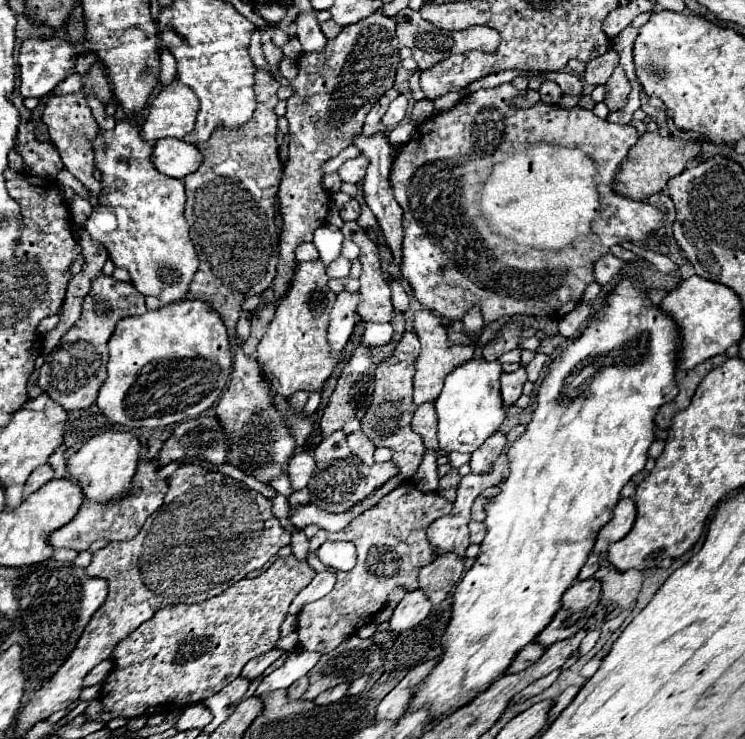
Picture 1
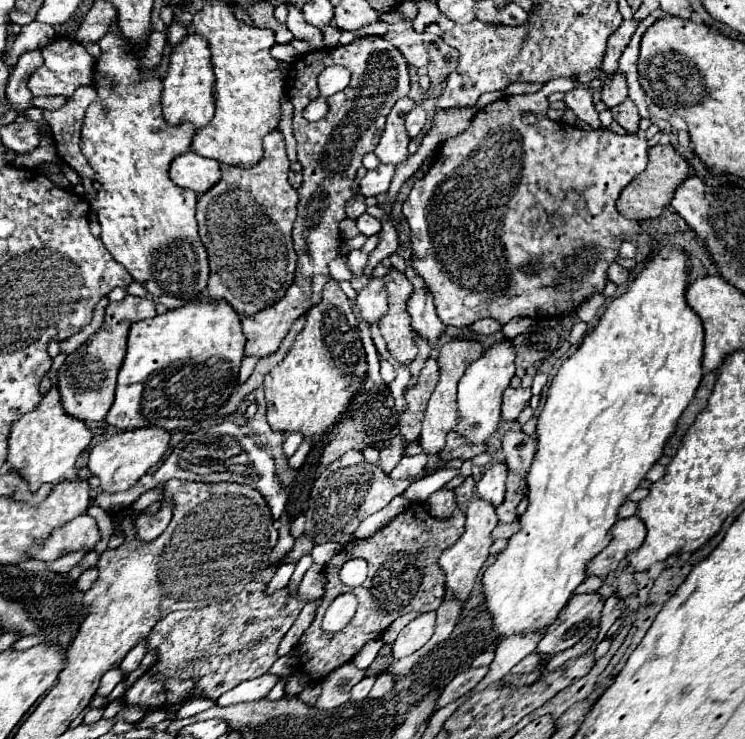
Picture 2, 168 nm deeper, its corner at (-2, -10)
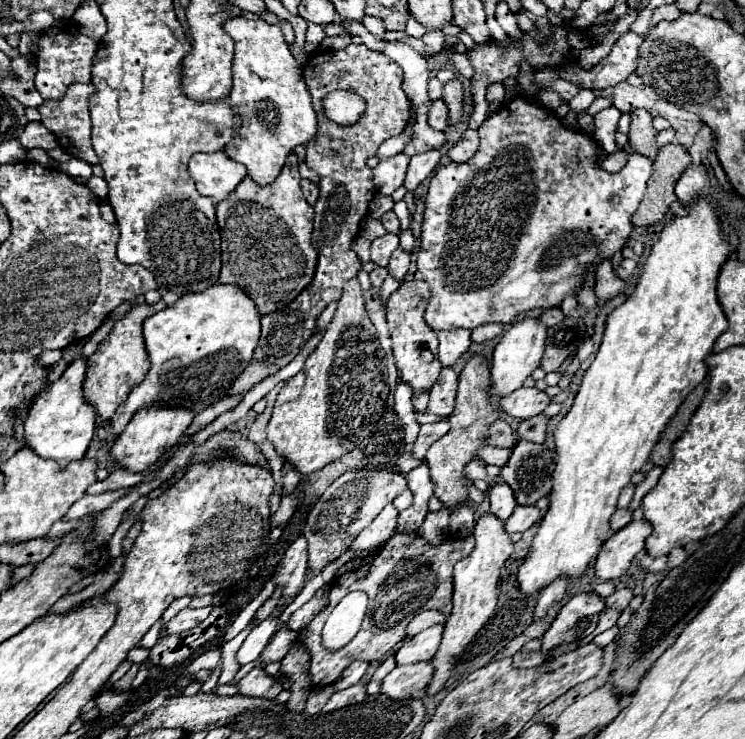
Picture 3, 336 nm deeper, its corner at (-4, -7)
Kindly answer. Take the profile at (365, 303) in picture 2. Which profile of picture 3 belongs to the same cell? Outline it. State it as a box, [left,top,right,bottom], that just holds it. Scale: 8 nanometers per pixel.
[388,249,412,281]

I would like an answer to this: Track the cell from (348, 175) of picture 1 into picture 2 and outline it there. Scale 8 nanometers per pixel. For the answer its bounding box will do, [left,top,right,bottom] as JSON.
[360,164,394,196]

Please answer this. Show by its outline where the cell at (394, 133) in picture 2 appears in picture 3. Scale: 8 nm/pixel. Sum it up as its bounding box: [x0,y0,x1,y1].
[404,105,448,155]

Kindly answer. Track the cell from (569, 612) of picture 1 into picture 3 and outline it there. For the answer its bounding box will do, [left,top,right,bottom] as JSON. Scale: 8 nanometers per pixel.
[542,593,606,651]

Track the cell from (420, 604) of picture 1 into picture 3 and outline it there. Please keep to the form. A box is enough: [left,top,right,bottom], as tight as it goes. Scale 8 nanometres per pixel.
[396,625,442,665]

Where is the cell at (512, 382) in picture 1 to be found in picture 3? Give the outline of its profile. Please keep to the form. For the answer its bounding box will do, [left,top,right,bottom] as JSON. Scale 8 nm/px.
[500,387,550,419]

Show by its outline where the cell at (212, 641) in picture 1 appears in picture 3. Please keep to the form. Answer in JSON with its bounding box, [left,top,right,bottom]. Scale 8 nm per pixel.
[166,607,212,633]

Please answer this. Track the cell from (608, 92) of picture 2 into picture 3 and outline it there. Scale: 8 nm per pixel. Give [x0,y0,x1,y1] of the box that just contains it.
[612,81,660,116]

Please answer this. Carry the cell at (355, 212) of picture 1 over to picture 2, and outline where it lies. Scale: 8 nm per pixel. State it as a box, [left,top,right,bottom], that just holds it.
[356,214,380,236]

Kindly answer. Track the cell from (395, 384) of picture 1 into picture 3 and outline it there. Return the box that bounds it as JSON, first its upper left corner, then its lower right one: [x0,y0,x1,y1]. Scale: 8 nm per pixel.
[428,367,458,415]

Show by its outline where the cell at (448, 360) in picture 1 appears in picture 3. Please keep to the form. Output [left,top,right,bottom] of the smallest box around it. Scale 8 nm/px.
[426,355,498,509]

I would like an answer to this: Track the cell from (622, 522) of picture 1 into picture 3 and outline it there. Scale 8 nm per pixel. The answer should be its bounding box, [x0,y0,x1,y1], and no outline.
[594,519,652,579]

